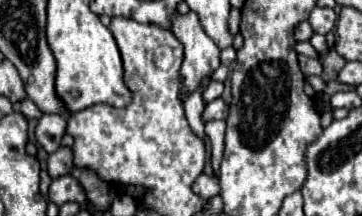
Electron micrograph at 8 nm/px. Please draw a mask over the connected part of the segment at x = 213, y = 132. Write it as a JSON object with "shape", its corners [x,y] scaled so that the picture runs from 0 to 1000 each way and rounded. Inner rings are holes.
{"shape":[[[619,556],[569,565],[569,630],[586,657],[586,778],[591,778],[591,806],[602,806],[602,769],[608,769],[613,704],[619,704],[619,593],[624,593]]]}

